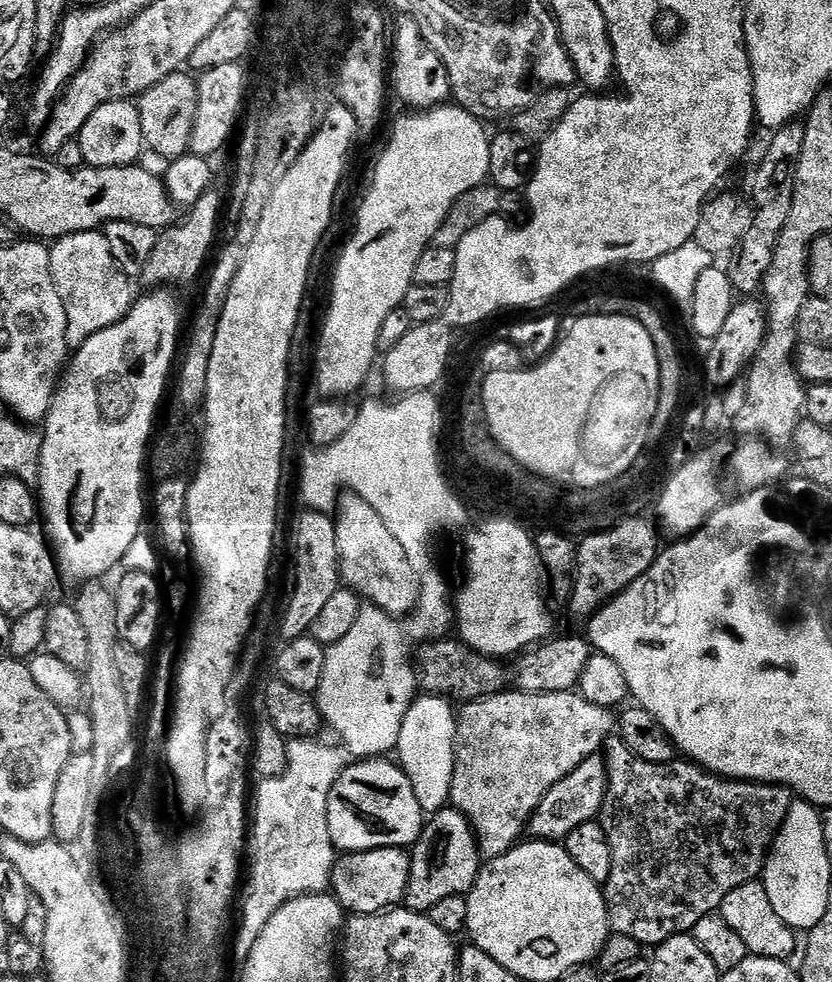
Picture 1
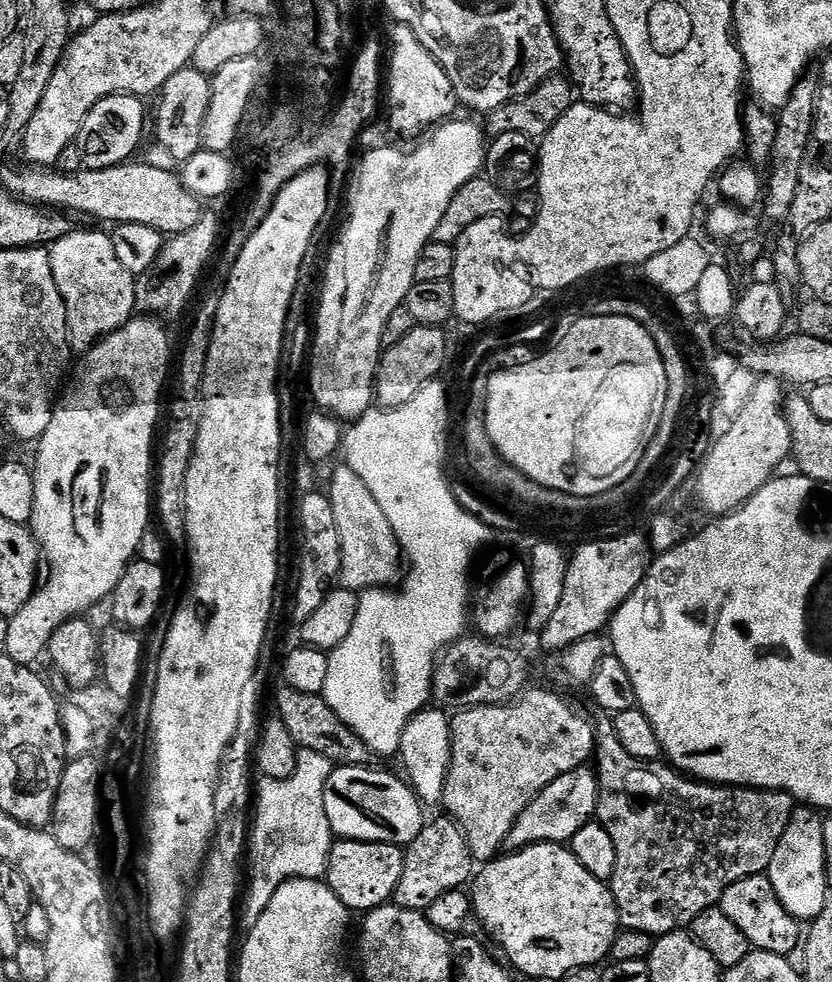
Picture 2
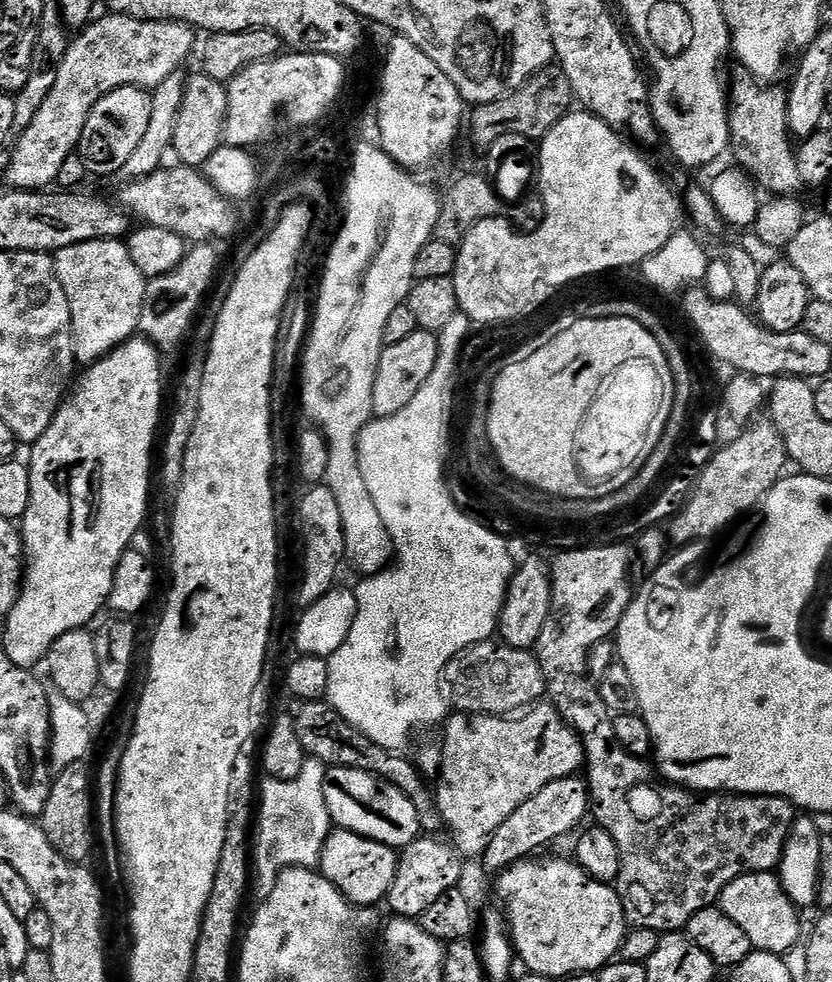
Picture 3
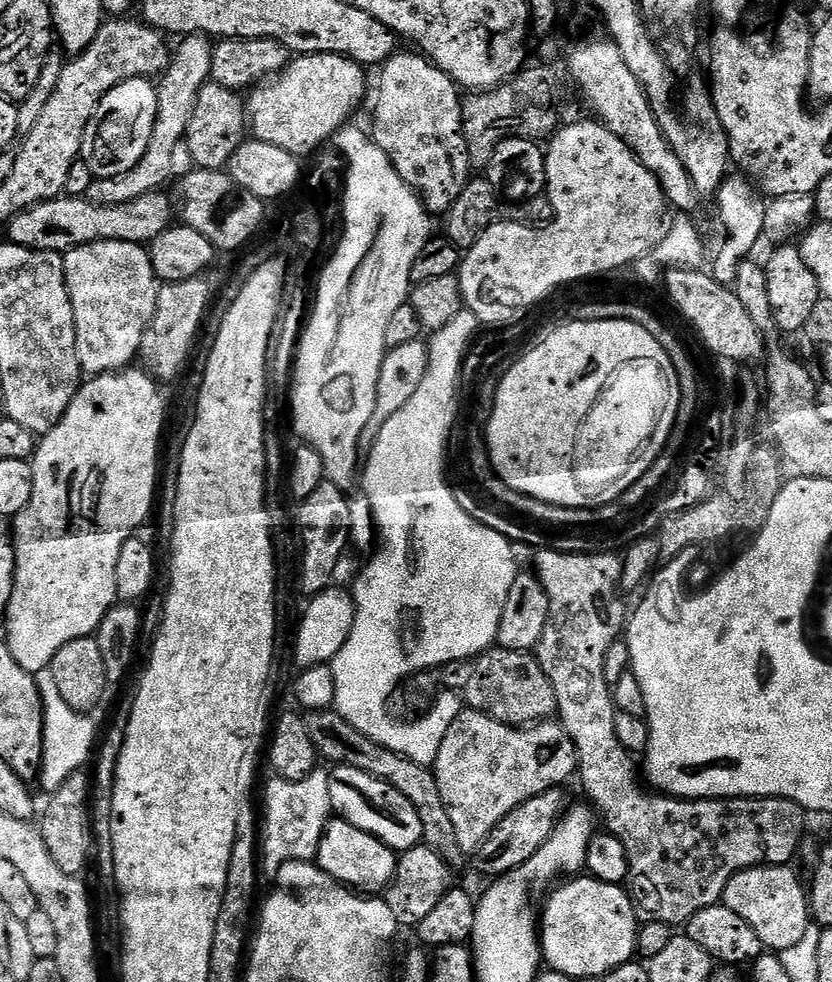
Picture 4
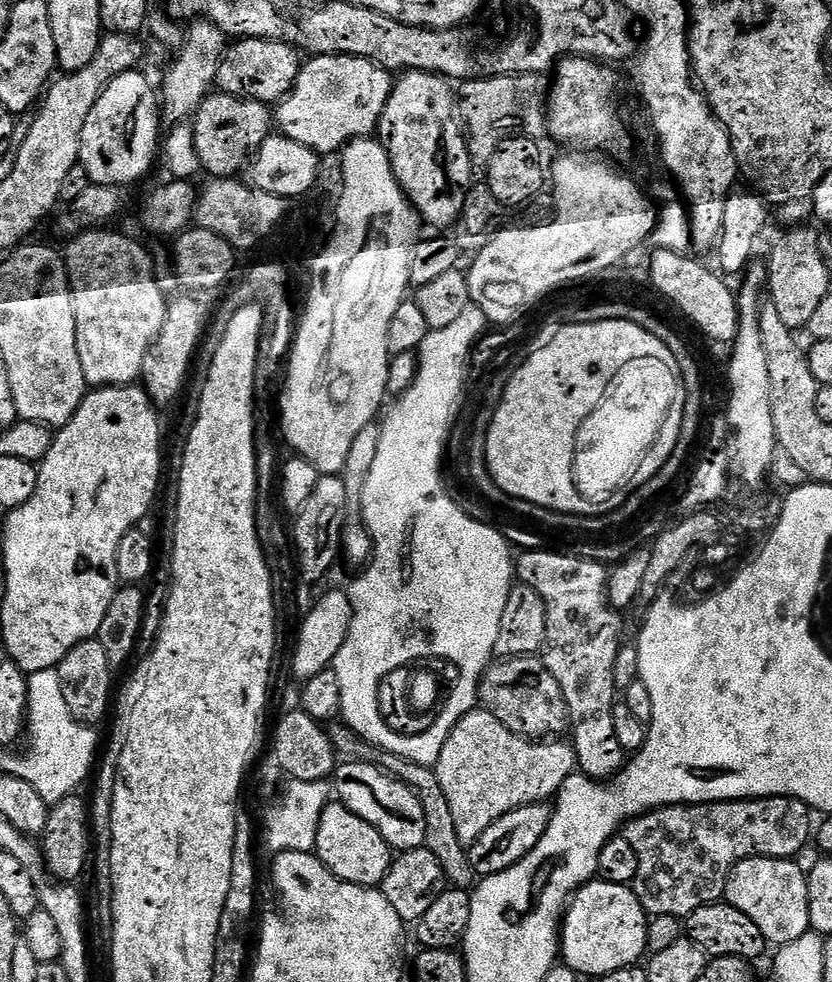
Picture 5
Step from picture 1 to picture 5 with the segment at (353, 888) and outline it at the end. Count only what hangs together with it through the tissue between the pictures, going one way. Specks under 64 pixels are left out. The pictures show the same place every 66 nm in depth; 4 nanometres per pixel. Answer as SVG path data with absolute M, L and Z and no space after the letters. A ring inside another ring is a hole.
M339 802L325 803L322 818L318 818L318 838L314 854L340 880L357 884L363 888L377 887L386 878L386 870L390 870L394 859L393 849L378 834L370 822L358 818L358 814L350 811Z

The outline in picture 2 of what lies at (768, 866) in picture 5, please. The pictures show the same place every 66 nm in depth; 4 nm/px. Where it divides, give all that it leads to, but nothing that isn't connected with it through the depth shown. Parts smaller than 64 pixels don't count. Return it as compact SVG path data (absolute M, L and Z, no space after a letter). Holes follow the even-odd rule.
M767 875L751 876L734 882L722 894L718 905L722 914L746 934L746 938L752 943L753 949L769 951L788 957L790 952L802 944L802 924L795 920L790 913L778 902L778 894L774 894L774 886L768 881Z

